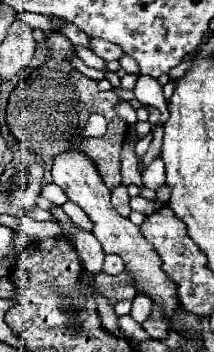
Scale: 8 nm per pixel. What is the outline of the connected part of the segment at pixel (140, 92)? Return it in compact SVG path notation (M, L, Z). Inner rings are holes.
M139 75L133 91L135 91L135 99L139 99L143 105L153 105L161 111L161 119L157 125L163 125L167 121L169 111L167 111L167 103L163 99L163 87L159 85L159 81L147 75Z

